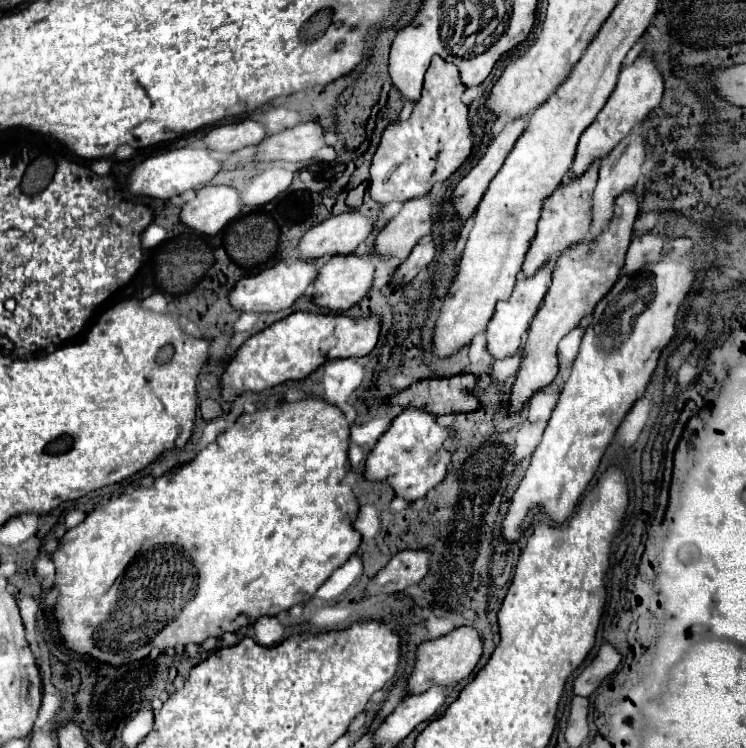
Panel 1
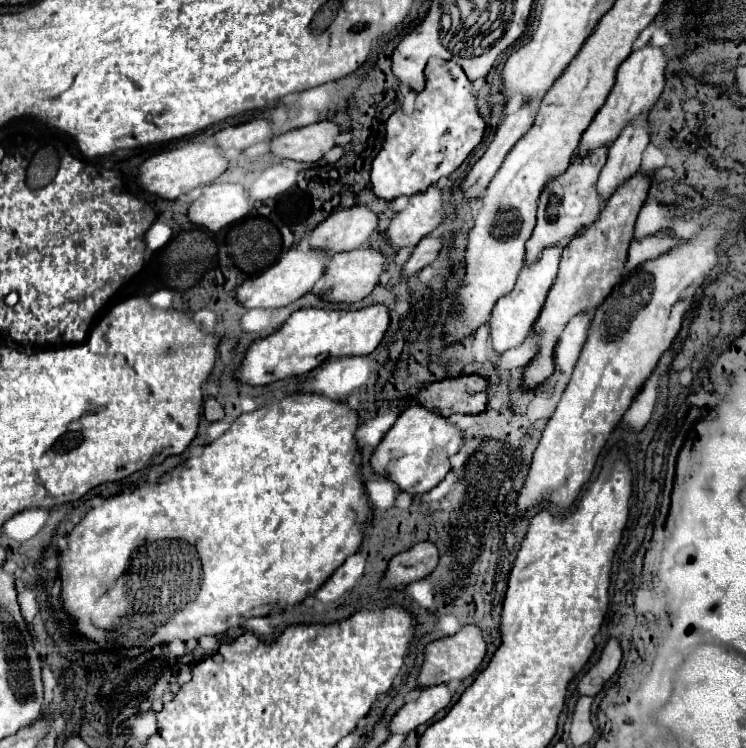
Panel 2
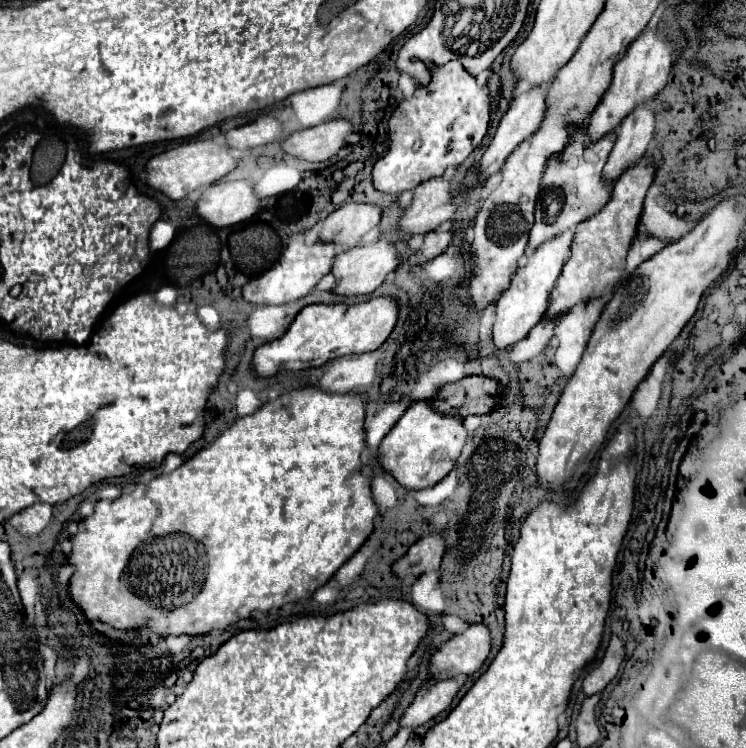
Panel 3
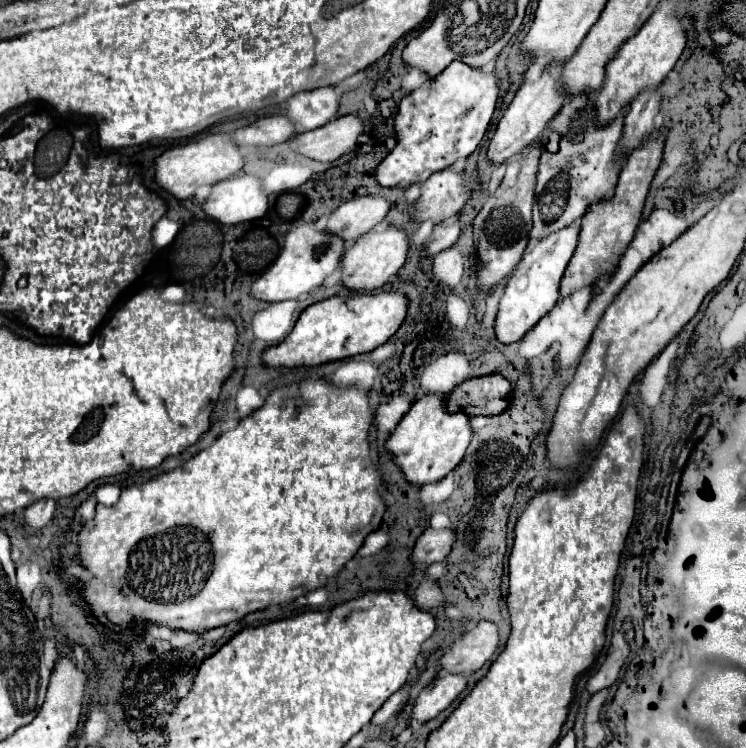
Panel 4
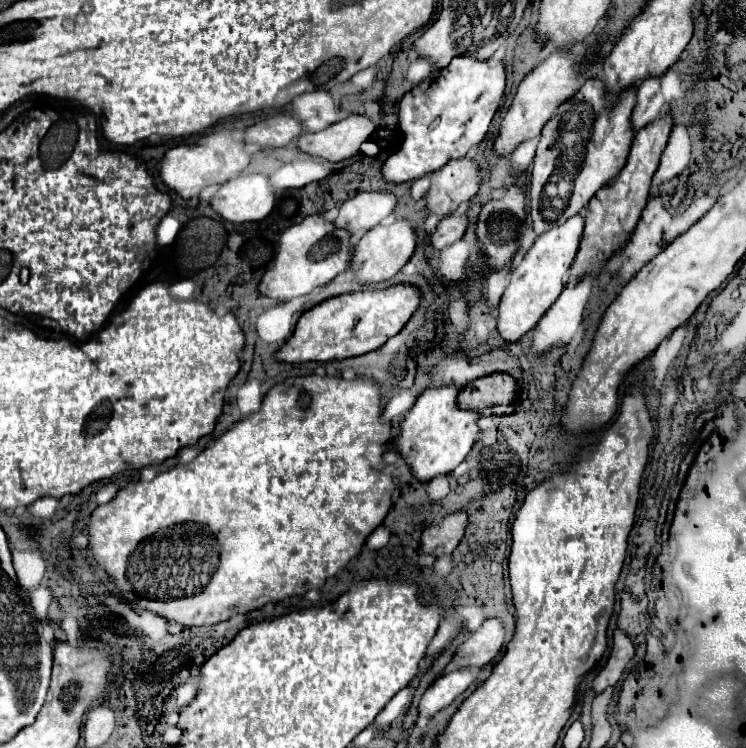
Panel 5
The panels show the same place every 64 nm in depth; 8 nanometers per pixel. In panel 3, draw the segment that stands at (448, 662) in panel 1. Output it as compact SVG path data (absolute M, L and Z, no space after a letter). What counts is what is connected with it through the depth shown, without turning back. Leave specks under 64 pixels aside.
M472 624L462 634L440 644L428 666L428 676L434 680L474 674L490 654L490 632L484 624Z

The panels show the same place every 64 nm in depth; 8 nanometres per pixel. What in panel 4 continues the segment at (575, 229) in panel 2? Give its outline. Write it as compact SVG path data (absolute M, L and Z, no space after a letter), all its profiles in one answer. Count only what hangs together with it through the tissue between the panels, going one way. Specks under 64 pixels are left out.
M588 96L570 98L558 116L548 124L550 130L562 134L560 150L556 154L542 152L540 170L536 180L536 202L534 202L534 226L530 230L532 240L540 240L566 224L580 220L586 210L602 200L614 196L614 186L622 168L622 158L616 154L622 136L624 116L618 116L604 128L596 128L596 112L588 102Z

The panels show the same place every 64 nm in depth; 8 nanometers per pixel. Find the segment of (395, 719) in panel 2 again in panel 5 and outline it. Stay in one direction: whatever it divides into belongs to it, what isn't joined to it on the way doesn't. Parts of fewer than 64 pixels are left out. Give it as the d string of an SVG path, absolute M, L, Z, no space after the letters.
M452 670L446 676L440 676L422 696L418 714L424 718L434 716L442 708L450 706L456 696L460 696L474 682L474 674L468 670Z

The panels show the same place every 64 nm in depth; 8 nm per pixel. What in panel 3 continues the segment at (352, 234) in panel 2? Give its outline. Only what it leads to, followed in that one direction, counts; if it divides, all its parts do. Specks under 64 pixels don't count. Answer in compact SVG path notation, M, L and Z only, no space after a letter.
M342 204L338 210L326 216L318 240L332 242L340 248L354 248L364 234L380 224L382 210L372 204Z

